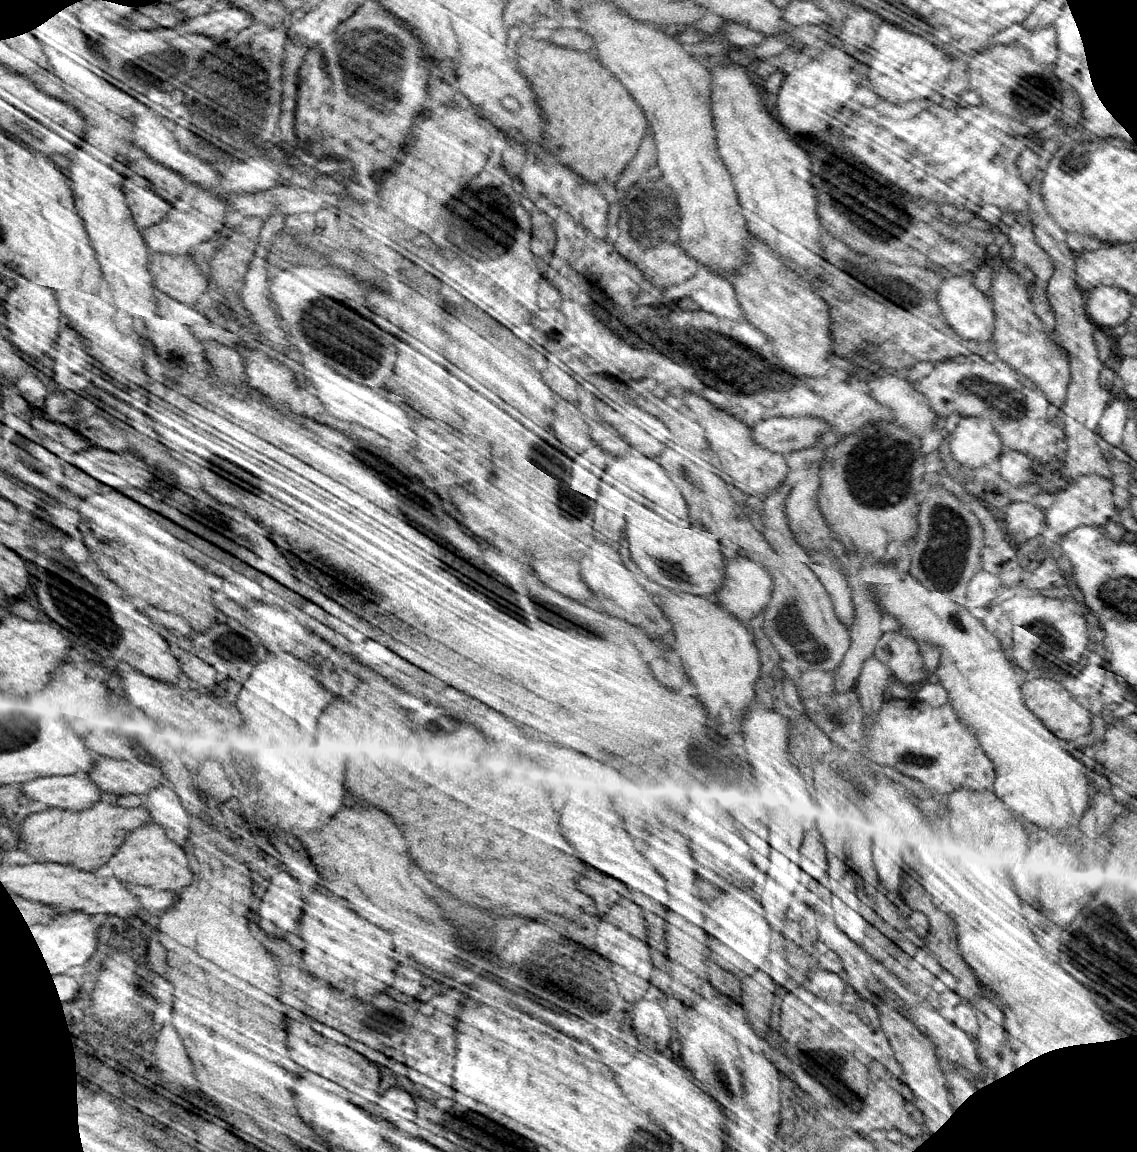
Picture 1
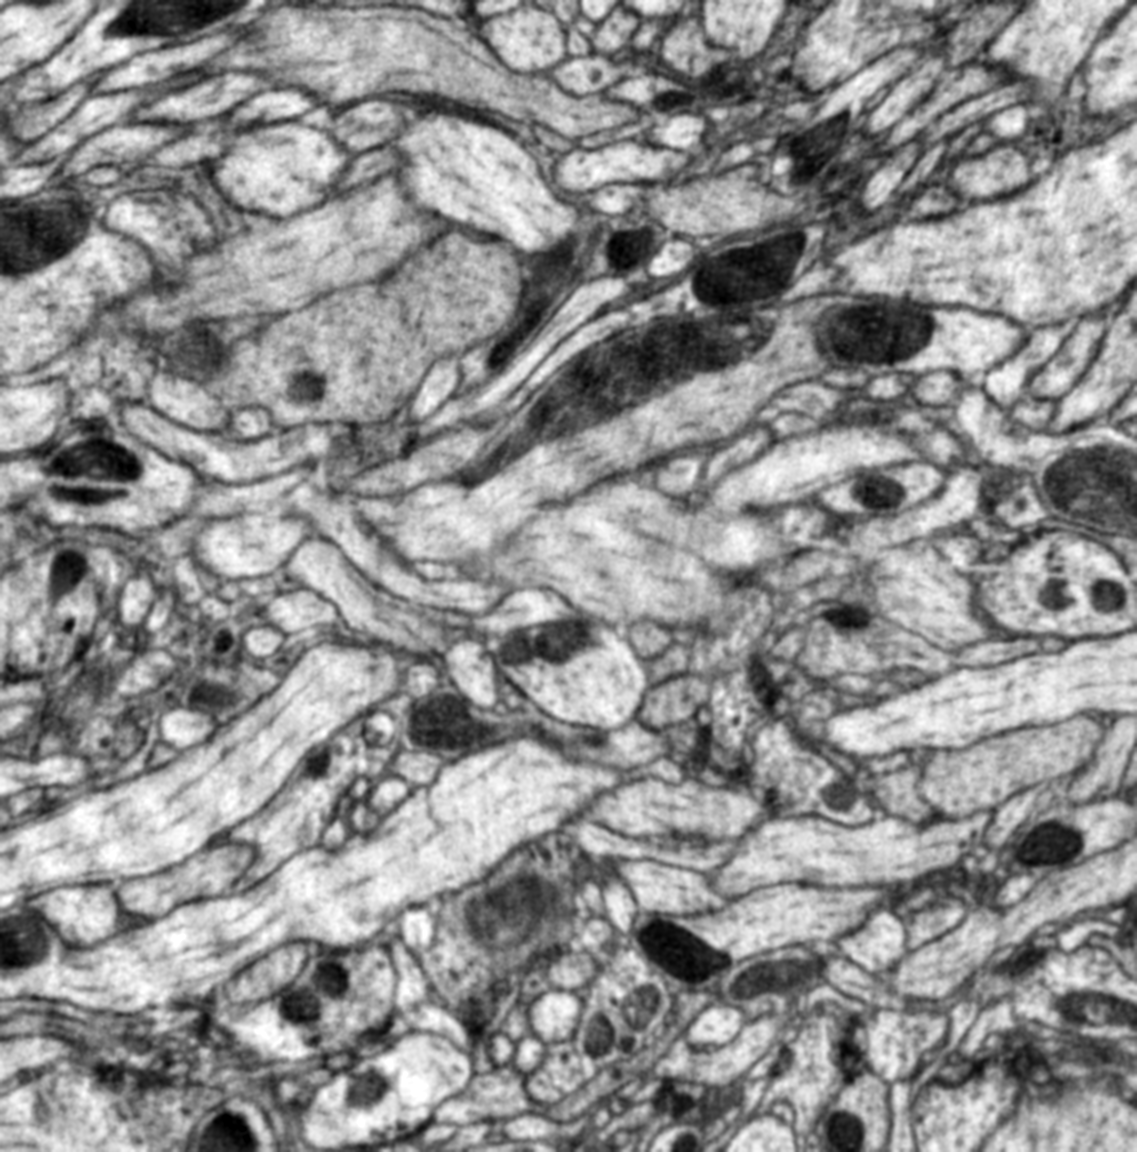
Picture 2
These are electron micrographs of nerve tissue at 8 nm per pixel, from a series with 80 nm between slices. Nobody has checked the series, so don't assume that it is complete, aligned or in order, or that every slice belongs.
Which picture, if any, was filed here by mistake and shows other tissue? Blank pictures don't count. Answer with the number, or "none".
none

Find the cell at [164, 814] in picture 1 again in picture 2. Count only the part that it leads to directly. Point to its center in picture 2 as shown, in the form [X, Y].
[576, 75]

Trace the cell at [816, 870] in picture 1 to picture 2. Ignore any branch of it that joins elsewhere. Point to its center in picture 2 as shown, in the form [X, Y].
[265, 641]

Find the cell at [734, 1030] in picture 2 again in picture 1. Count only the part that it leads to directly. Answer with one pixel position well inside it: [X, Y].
[967, 309]

